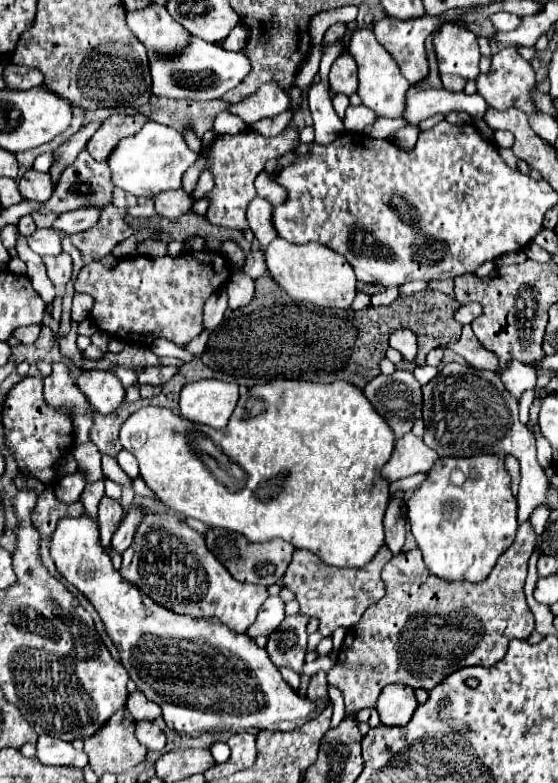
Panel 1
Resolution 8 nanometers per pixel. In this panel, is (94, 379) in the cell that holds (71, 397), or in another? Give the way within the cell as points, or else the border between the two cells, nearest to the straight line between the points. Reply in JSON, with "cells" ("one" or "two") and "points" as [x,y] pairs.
{"cells":"two","points":[[74,376],[76,387],[79,388],[79,390],[87,397],[88,403],[90,403],[90,405],[96,410],[96,413]]}

